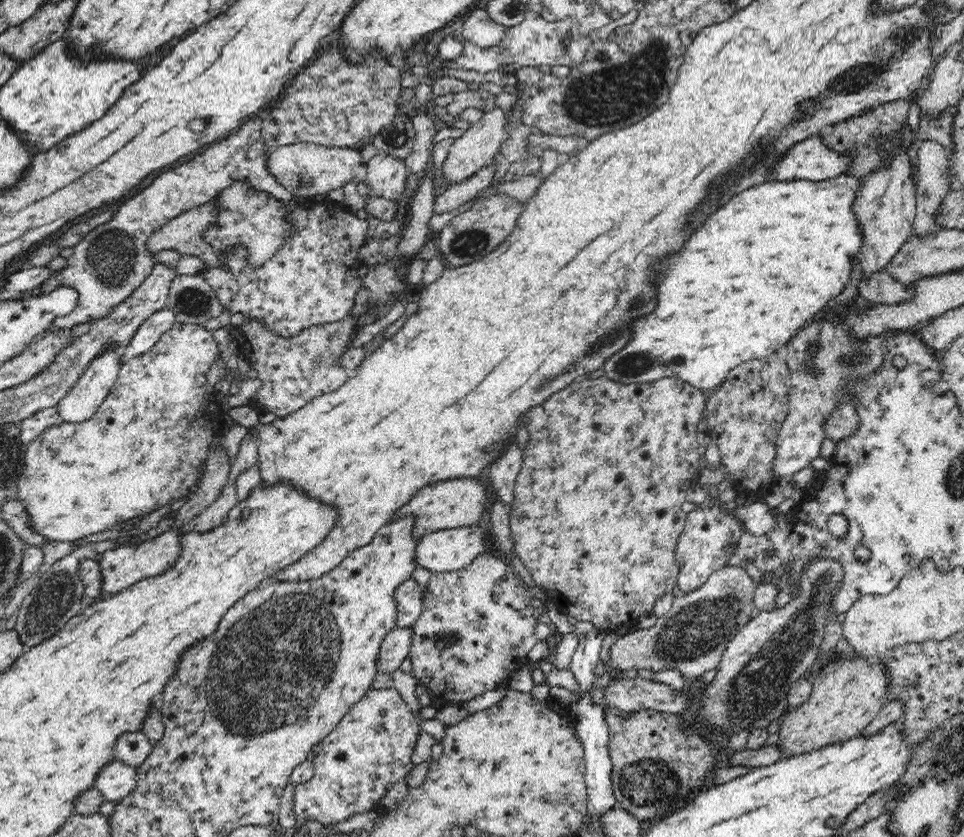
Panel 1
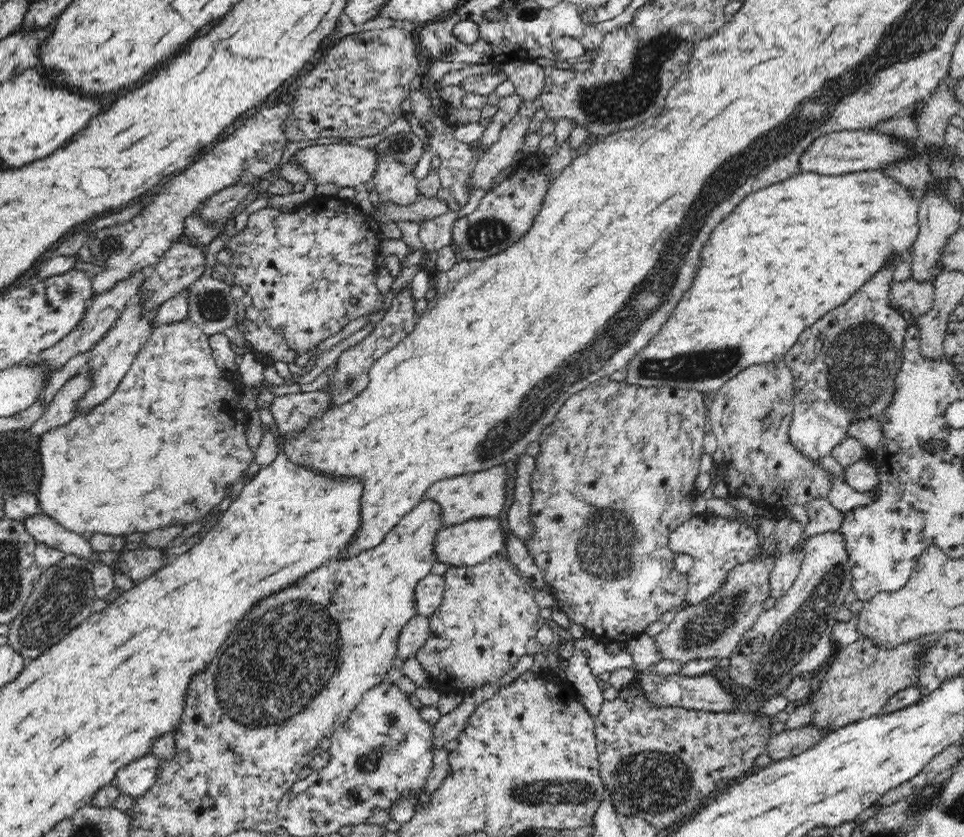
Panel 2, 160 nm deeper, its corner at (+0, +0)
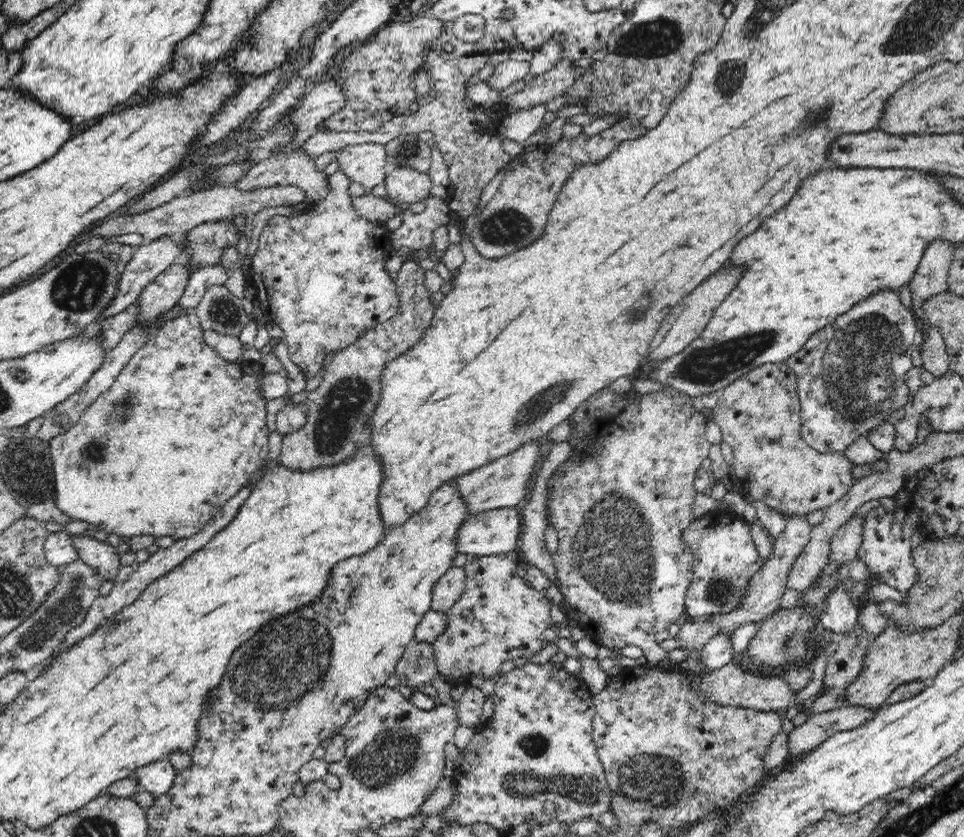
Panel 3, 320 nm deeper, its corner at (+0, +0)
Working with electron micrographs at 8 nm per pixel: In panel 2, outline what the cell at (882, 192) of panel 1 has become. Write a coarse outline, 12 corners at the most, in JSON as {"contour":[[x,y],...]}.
{"contour":[[892,266],[783,357],[791,443],[830,455],[896,396]]}

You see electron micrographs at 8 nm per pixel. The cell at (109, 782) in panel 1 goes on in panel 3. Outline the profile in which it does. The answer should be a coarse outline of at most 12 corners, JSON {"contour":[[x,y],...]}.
{"contour":[[168,758],[133,773],[139,785],[156,797],[174,784],[177,769]]}

